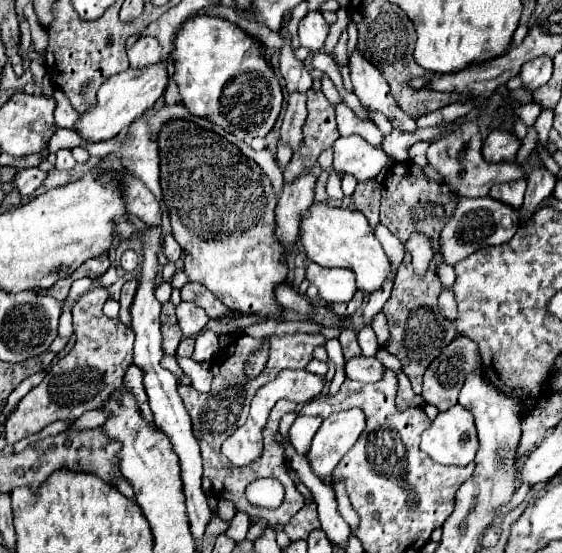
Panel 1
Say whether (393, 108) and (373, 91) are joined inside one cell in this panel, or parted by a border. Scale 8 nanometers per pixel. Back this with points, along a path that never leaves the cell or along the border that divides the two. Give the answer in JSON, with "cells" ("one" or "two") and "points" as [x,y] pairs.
{"cells":"one","points":[[384,105]]}

